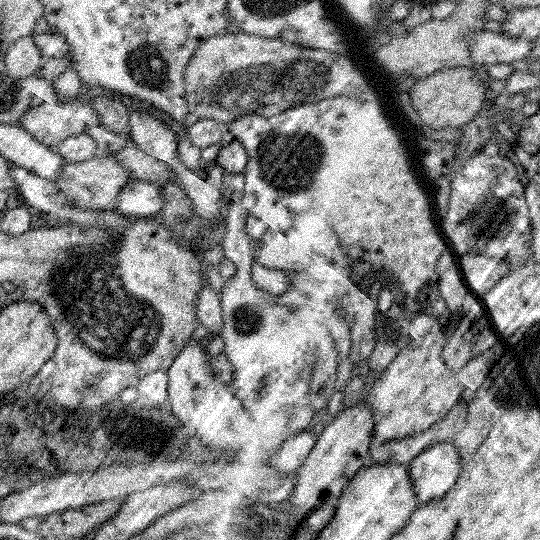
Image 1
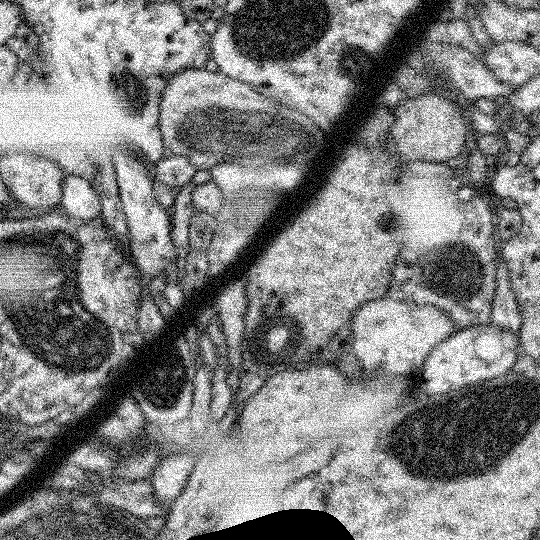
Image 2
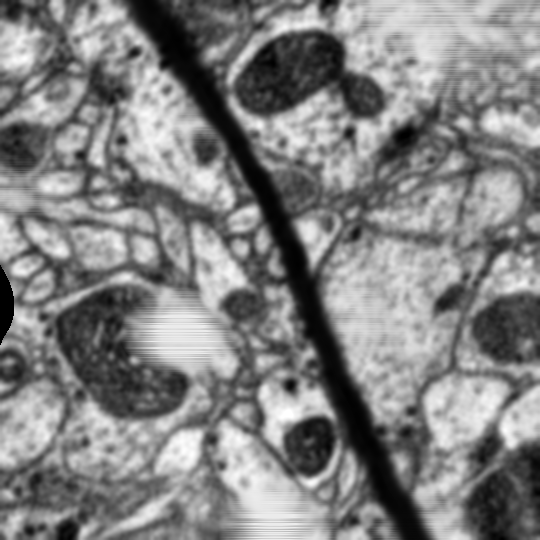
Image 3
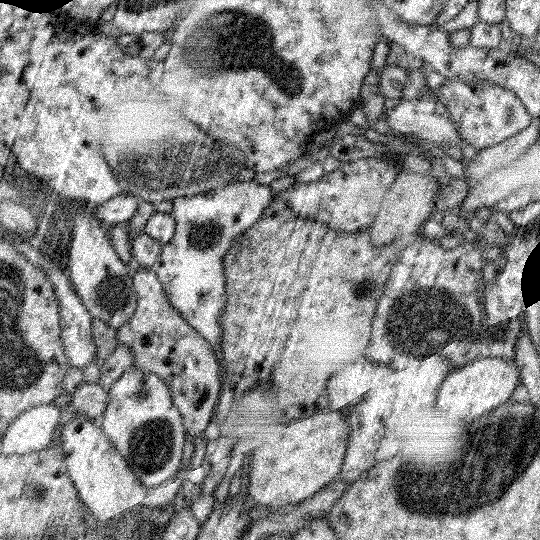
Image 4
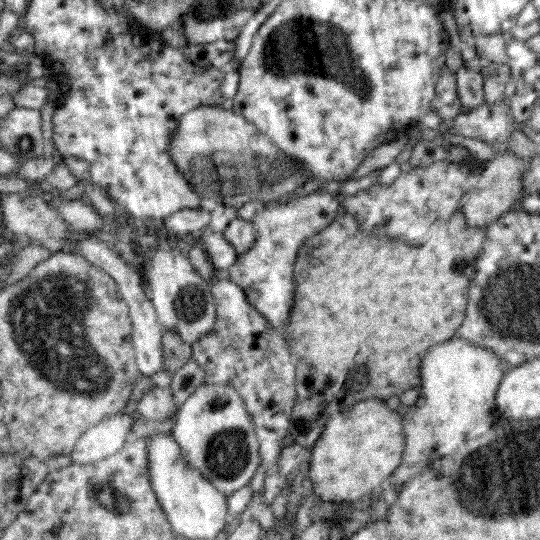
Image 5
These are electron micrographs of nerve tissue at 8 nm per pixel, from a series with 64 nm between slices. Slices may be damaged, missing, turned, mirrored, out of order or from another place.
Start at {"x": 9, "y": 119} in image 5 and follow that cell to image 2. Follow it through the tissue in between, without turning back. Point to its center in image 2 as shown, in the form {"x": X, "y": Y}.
{"x": 0, "y": 71}

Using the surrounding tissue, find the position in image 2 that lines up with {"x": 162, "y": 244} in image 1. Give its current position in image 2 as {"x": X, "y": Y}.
{"x": 109, "y": 257}

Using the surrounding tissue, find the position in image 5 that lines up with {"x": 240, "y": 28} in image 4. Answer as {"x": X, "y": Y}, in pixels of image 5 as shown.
{"x": 314, "y": 36}

